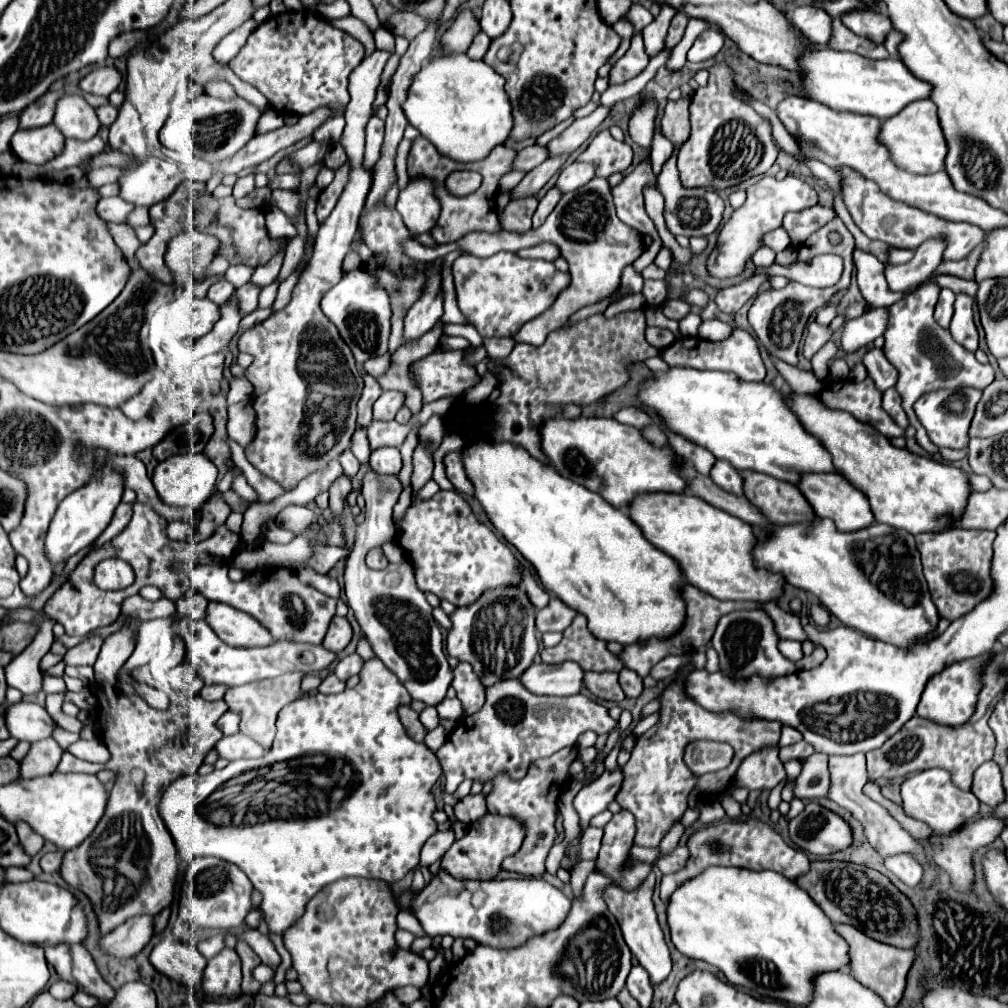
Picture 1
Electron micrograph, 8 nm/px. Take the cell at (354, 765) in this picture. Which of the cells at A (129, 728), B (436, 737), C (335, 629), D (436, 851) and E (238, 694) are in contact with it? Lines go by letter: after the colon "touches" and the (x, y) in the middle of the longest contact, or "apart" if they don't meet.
A: touches (161, 816)
B: touches (429, 748)
C: apart
D: touches (423, 846)
E: touches (276, 721)

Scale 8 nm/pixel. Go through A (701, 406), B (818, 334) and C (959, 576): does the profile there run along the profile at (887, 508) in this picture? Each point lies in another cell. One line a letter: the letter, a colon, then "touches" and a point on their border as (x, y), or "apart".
A: touches (811, 433)
B: apart
C: touches (936, 532)

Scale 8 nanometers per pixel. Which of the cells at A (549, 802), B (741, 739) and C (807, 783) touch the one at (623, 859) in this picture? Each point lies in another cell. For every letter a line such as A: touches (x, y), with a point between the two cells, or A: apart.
A: apart
B: touches (635, 823)
C: apart

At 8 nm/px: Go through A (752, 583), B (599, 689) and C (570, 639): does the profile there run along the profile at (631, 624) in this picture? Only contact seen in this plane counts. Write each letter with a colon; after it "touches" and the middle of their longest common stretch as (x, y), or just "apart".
A: touches (656, 547)
B: apart
C: touches (589, 628)

